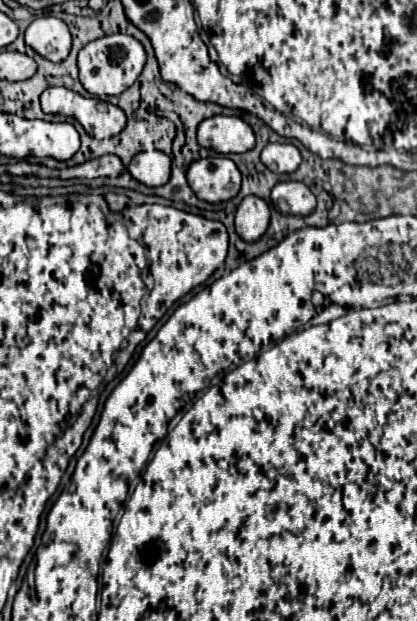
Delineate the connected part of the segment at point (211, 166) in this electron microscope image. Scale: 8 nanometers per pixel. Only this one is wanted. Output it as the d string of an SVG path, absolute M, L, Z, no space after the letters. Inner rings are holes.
M223 155L195 161L187 171L187 181L195 195L207 203L229 201L241 189L241 173L237 165Z

